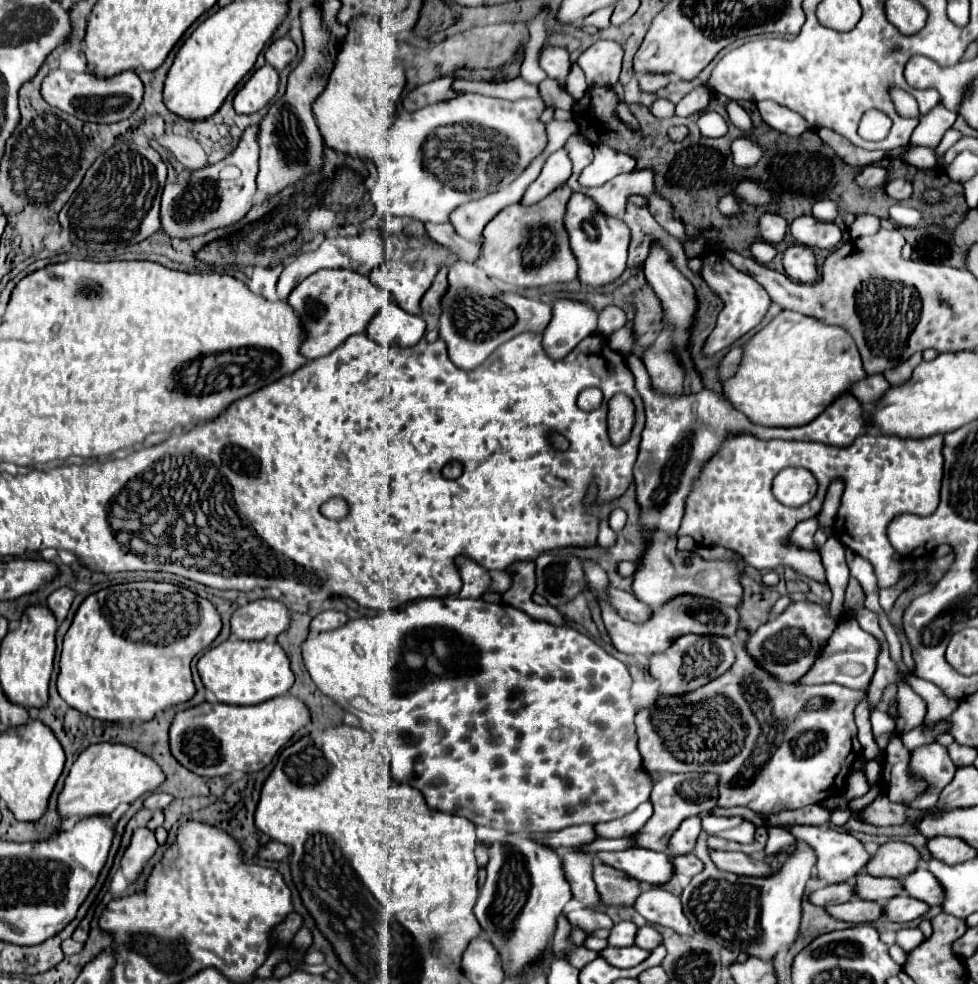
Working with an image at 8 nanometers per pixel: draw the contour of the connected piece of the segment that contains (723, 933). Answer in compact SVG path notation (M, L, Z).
M795 843L787 850L787 861L775 869L769 877L741 877L733 873L725 873L713 867L707 855L699 853L699 859L705 863L703 871L691 879L691 883L681 893L683 913L691 921L693 929L697 933L707 933L713 937L715 943L719 943L725 949L731 949L735 953L745 951L747 955L771 959L781 947L791 947L797 931L799 931L799 919L801 919L801 899L803 899L803 887L811 877L811 869L815 865L815 851L809 845Z

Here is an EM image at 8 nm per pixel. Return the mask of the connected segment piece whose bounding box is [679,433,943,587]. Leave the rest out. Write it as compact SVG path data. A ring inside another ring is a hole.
M735 433L727 435L727 441L721 443L719 451L703 465L699 479L693 485L692 492L686 499L685 514L681 521L679 535L691 535L699 545L711 547L721 545L739 555L743 555L745 563L755 569L775 569L775 567L791 567L801 575L807 575L817 581L825 581L825 571L821 565L819 553L801 551L793 545L785 545L783 539L791 533L791 529L803 521L811 519L821 511L821 503L825 497L825 489L831 479L843 477L845 489L841 496L841 507L837 513L834 534L855 554L869 559L877 569L879 587L891 587L899 581L899 577L911 567L911 561L893 561L893 547L887 541L887 523L899 513L915 513L915 515L931 515L939 503L939 489L943 477L943 435L927 437L923 441L903 441L895 437L883 435L861 435L849 447L831 447L823 443L807 443L807 441L779 441L779 439L759 439L751 433ZM785 467L803 467L811 471L819 483L817 495L811 499L811 505L803 507L785 507L771 493L773 477Z

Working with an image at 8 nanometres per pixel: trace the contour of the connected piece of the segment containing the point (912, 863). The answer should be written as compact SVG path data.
M889 841L881 845L877 853L873 853L865 871L875 877L891 875L895 879L901 879L917 867L917 861L919 853L915 847L901 841Z

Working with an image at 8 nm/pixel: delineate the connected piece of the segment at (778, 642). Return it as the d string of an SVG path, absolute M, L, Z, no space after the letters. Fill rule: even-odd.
M797 601L791 603L781 615L761 625L747 641L747 651L751 657L773 677L785 683L799 681L819 657L819 651L831 637L831 631L839 625L839 617L833 617L829 609L811 603L811 601Z

